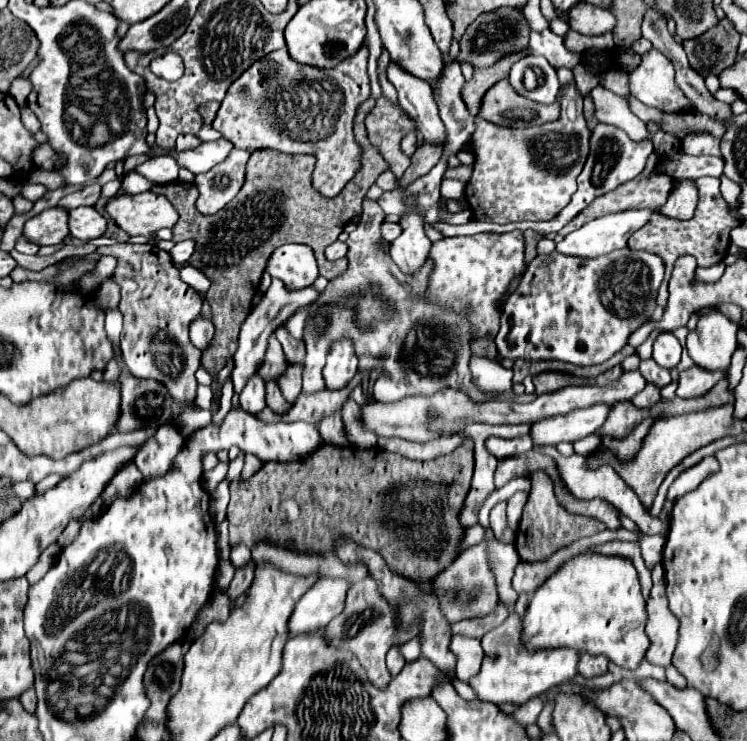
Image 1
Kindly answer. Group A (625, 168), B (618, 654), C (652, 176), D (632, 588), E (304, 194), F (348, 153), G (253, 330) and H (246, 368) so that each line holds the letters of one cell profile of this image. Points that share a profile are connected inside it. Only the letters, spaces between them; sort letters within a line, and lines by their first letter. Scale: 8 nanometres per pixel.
A
B D
C
E
F
G H

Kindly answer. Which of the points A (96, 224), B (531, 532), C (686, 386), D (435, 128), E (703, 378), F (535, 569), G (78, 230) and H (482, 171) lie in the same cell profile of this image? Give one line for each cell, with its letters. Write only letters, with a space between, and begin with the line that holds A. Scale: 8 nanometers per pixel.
A G
B
C E
D
F
H

